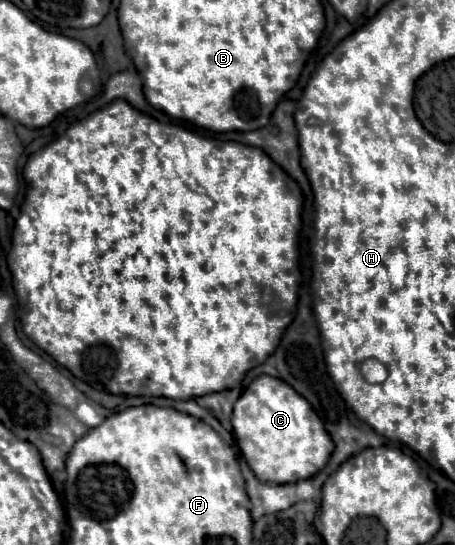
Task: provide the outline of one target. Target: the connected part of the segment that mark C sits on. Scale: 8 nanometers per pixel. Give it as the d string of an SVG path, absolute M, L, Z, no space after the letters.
M256 377L234 403L232 427L236 443L260 481L296 483L316 475L330 459L334 443L310 403L282 379Z

